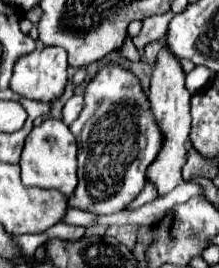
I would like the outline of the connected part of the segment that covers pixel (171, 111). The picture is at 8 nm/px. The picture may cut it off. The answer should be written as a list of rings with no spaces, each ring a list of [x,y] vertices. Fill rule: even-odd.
[[[165,45],[159,51],[155,67],[153,67],[149,99],[151,99],[153,115],[165,133],[165,143],[163,143],[163,151],[159,153],[159,159],[155,159],[155,163],[151,163],[151,167],[147,169],[147,175],[149,175],[149,181],[153,181],[157,185],[159,195],[165,195],[181,181],[181,167],[187,161],[189,127],[191,127],[191,115],[189,115],[191,93],[185,87],[185,73],[183,73],[179,59]]]

